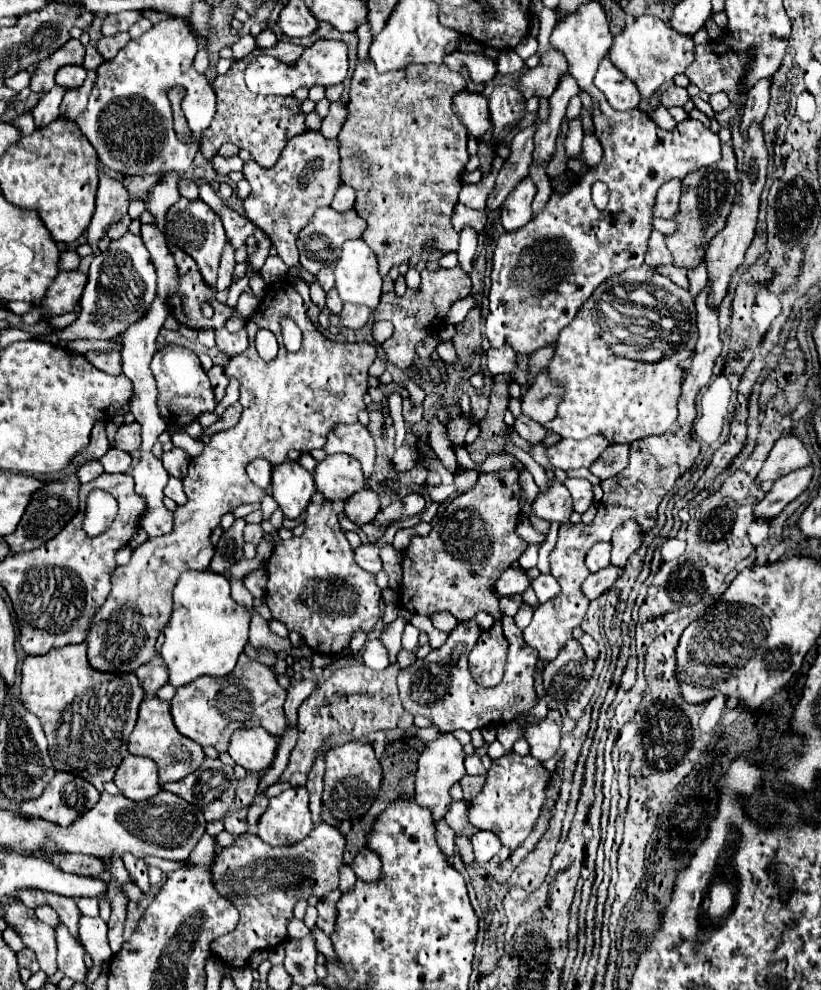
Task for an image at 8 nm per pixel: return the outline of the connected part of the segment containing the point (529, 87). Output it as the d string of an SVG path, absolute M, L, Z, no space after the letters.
M543 8L537 16L541 22L541 30L537 36L539 52L541 52L541 66L527 70L519 78L519 90L525 94L525 98L531 98L531 94L537 94L539 98L549 98L557 90L557 84L569 70L569 64L563 52L549 48L549 34L553 30L553 24L557 24L555 10Z

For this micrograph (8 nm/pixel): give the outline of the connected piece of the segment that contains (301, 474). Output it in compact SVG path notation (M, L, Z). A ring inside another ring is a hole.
M285 462L273 468L273 482L271 482L271 490L273 490L273 498L277 500L279 508L283 510L283 514L289 520L295 520L299 514L305 512L305 508L311 502L311 494L315 492L315 482L311 472L307 472L299 462Z

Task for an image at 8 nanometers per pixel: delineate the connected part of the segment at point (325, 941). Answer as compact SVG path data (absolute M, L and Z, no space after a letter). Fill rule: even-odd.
M315 928L313 932L311 932L313 936L315 936L315 940L317 940L317 950L327 958L327 960L335 960L335 950L333 950L333 944L331 944L331 938L327 936L327 934L323 934L319 928Z

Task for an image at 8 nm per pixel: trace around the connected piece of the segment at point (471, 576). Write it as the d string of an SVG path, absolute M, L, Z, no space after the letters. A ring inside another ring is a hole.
M515 468L479 474L479 480L473 490L455 498L443 518L433 526L429 536L411 536L409 546L401 554L403 566L403 580L399 586L399 606L405 608L411 616L423 614L433 616L435 612L451 612L459 622L471 620L477 612L489 612L491 616L503 616L499 608L499 598L493 590L501 572L505 572L527 548L527 542L521 540L515 532L519 518L521 518L521 486L519 486L519 472Z

